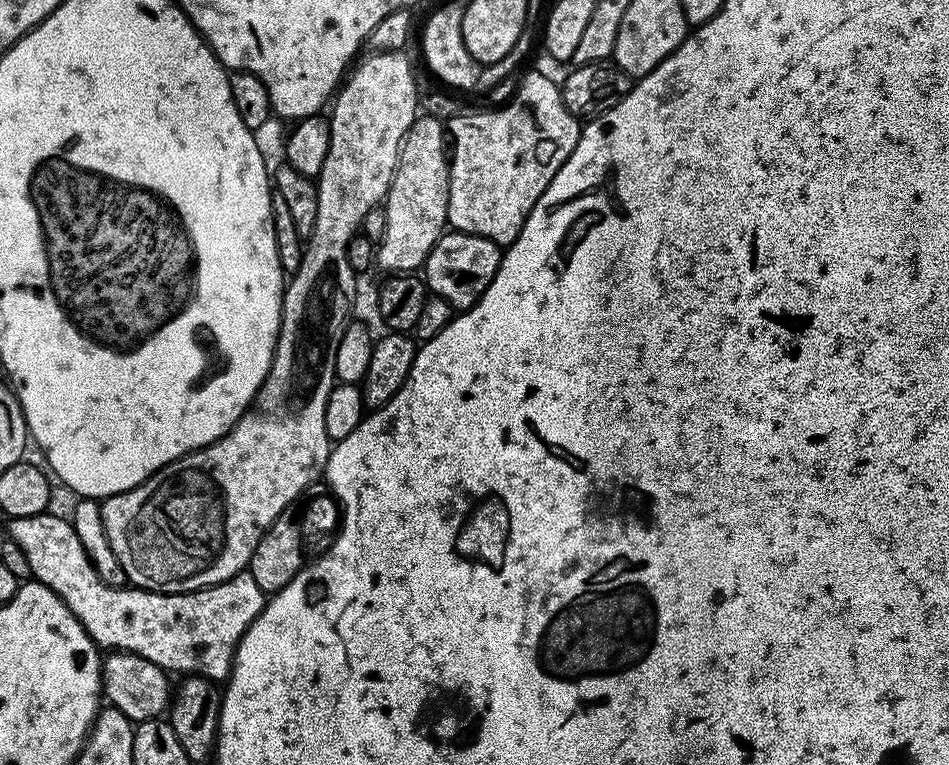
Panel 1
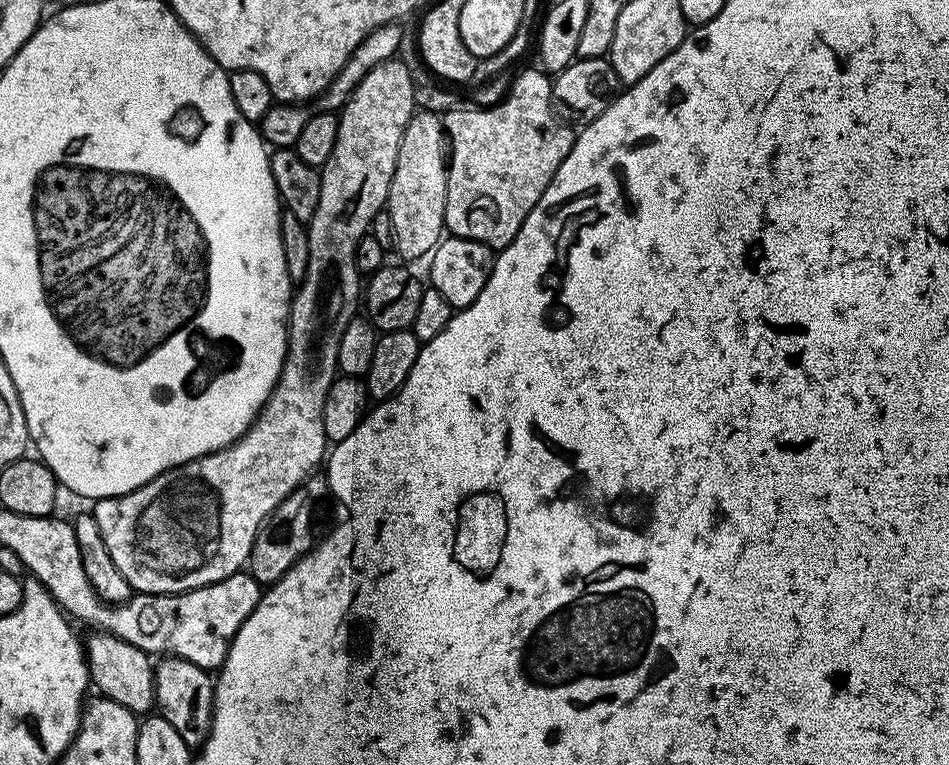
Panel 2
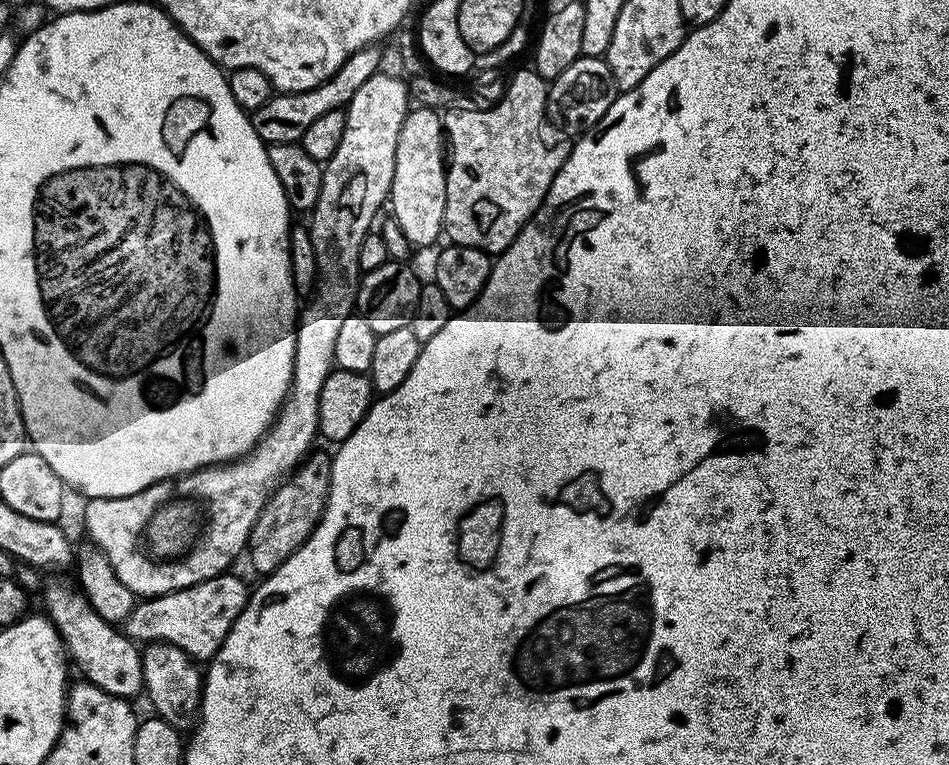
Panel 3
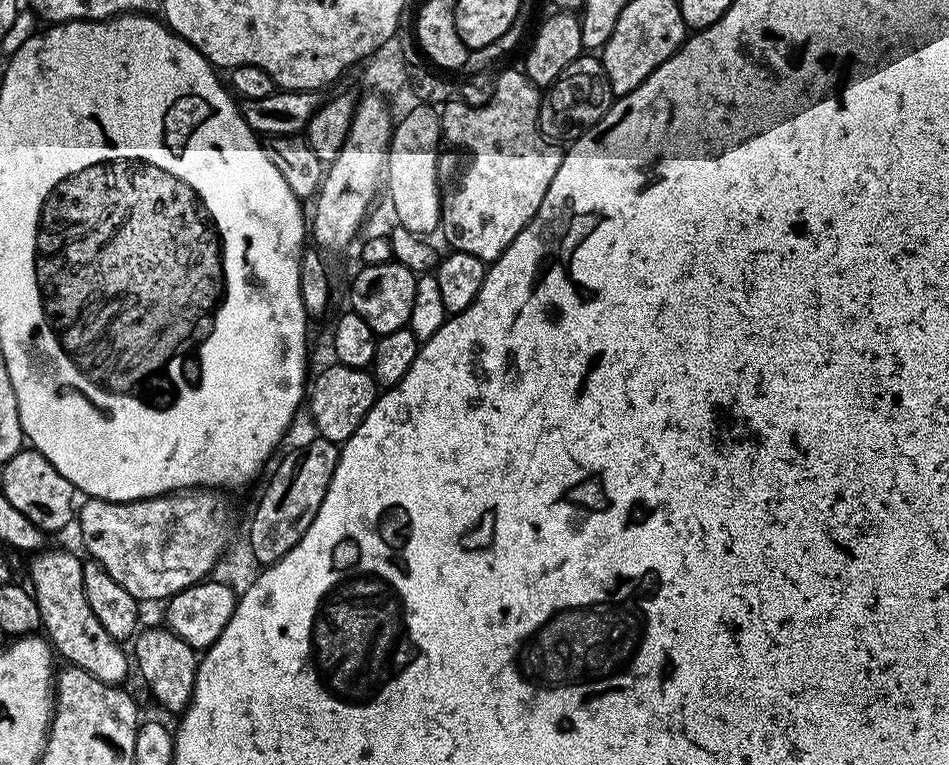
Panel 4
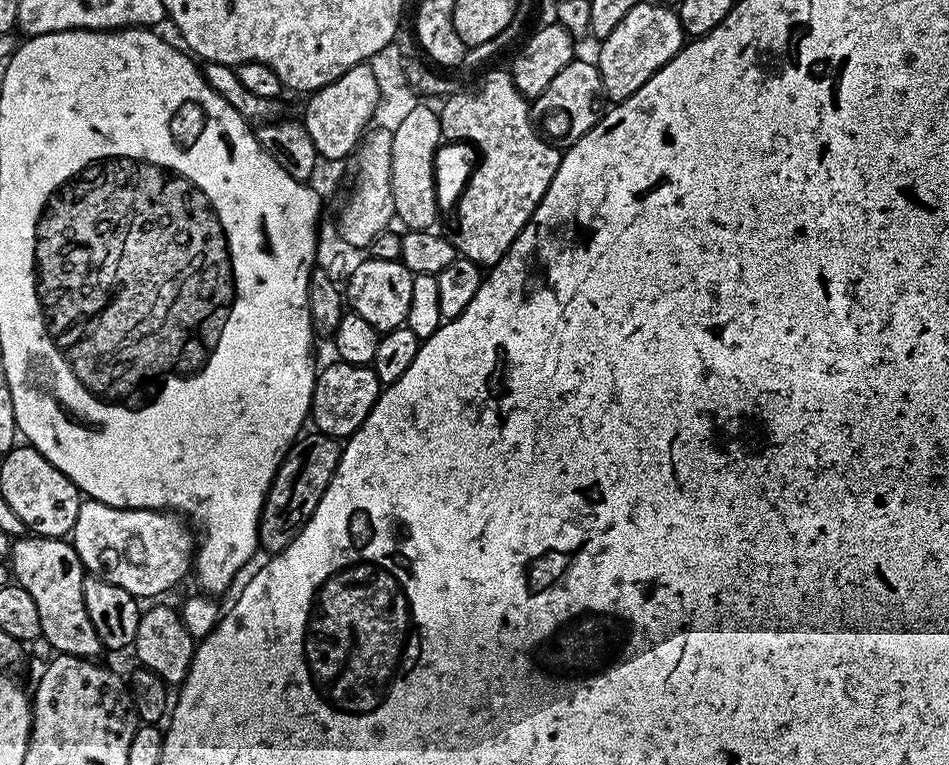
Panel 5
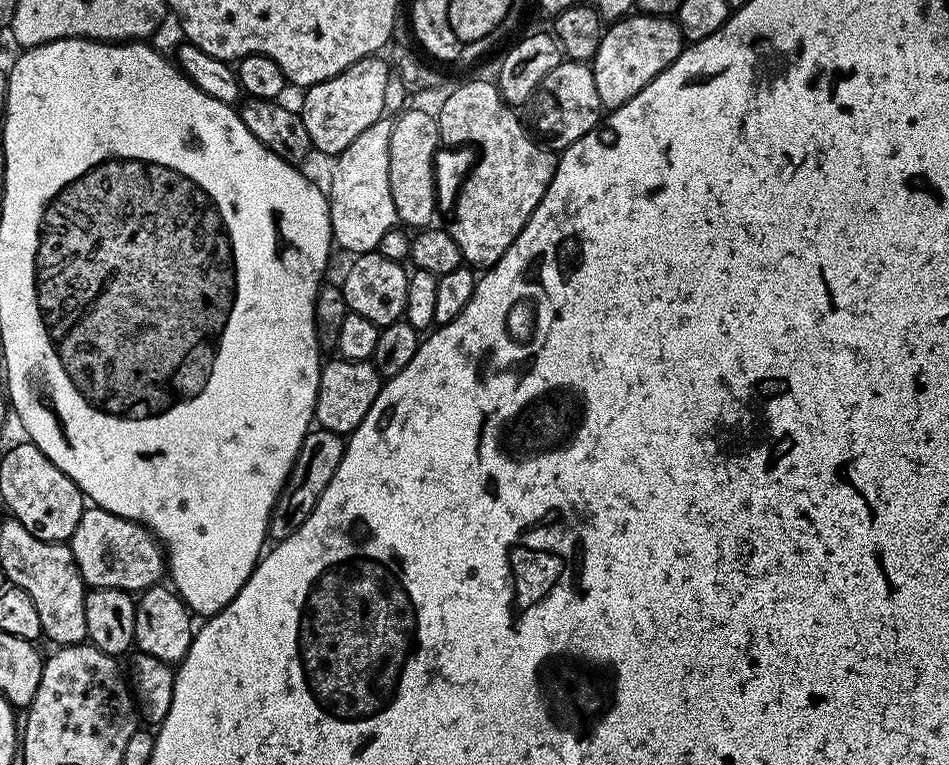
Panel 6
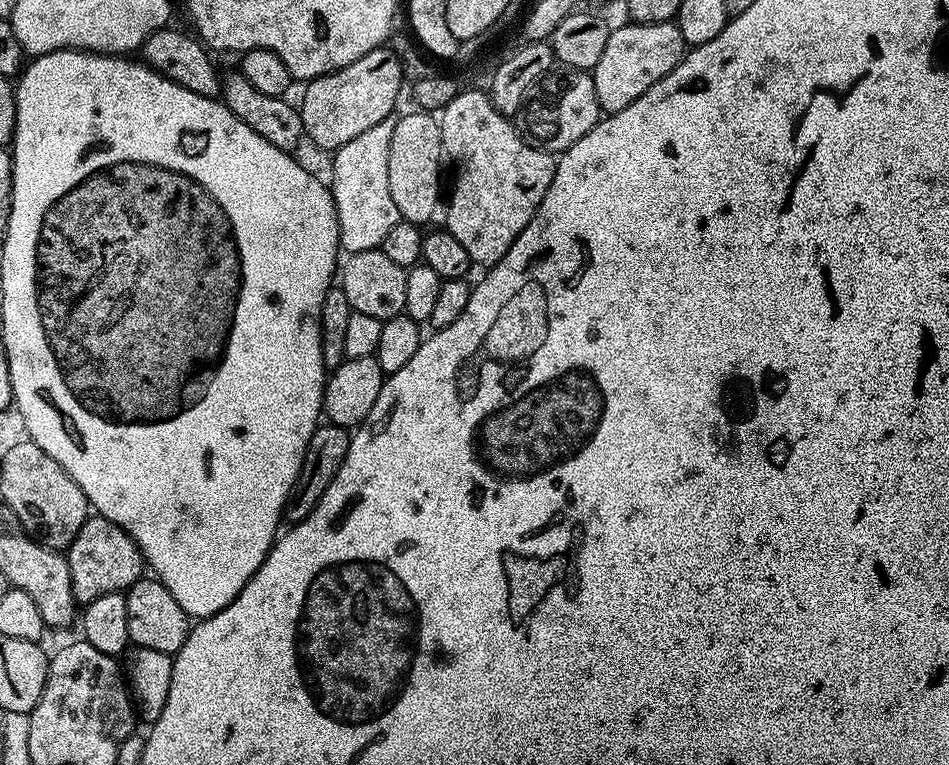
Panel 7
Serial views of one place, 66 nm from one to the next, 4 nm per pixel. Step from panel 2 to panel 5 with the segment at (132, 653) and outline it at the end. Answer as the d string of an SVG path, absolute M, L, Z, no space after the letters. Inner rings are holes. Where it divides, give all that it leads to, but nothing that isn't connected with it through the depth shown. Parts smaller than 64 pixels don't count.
M25 534L13 539L11 544L10 576L34 598L34 606L38 606L43 643L48 643L53 648L51 651L61 656L99 657L102 652L100 639L90 623L90 614L86 614L86 602L82 602L86 573L76 548L67 539L35 534Z

